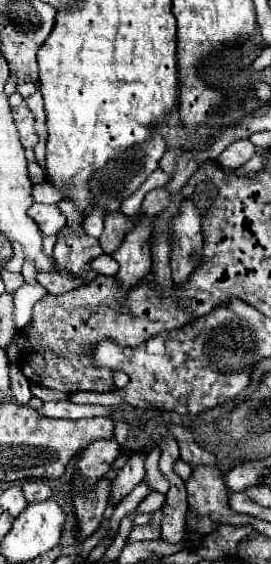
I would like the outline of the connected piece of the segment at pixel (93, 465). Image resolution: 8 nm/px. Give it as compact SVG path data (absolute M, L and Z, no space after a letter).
M97 440L91 442L81 454L81 474L85 478L99 478L111 470L121 454L117 440Z

